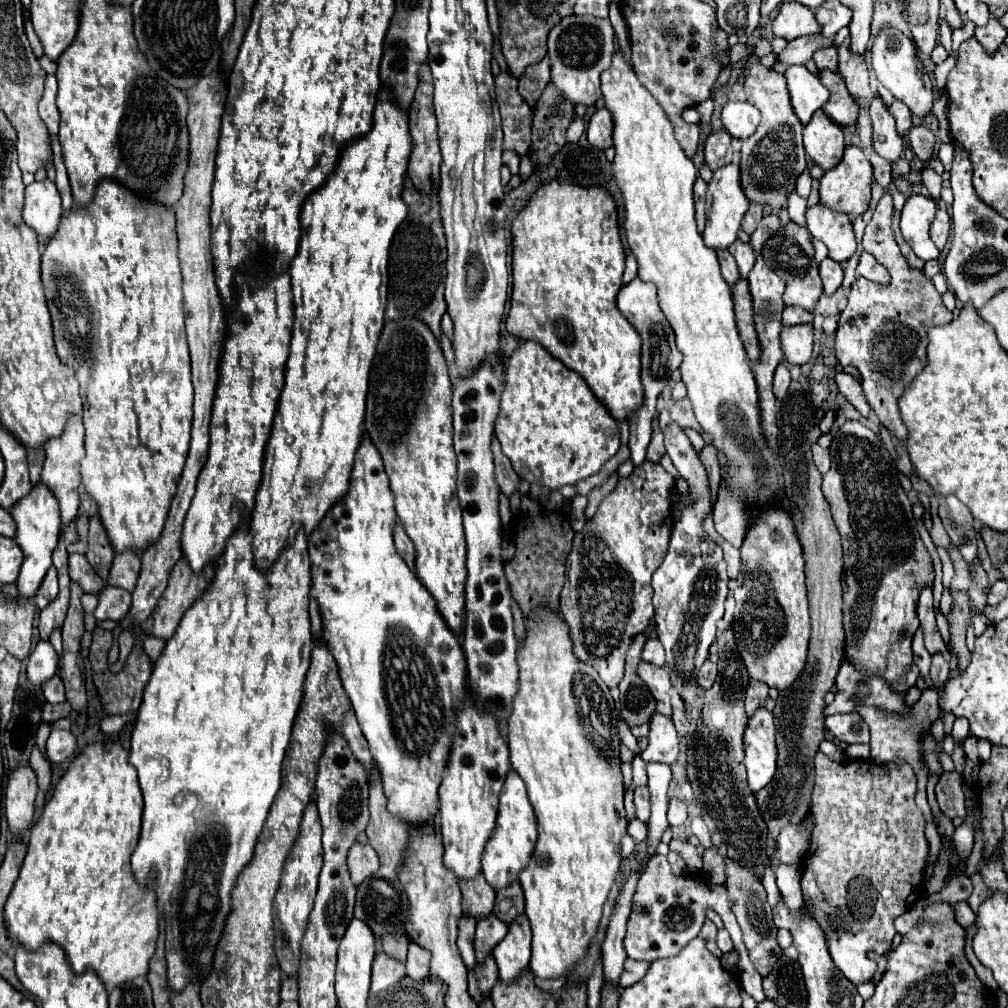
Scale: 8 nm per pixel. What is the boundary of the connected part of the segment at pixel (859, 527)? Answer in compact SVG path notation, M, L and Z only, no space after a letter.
M848 420L832 440L832 466L822 476L822 492L830 504L832 518L844 546L844 632L846 632L846 658L864 676L878 676L890 684L896 692L906 692L918 680L918 668L912 662L910 642L920 627L916 616L916 604L920 590L932 586L934 564L926 550L916 520L912 516L912 504L900 486L898 470L882 440L860 422Z

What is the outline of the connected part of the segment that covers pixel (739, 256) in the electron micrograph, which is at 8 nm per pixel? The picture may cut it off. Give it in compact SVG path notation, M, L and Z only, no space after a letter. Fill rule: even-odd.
M736 240L736 242L732 242L732 244L728 246L728 250L730 250L730 254L736 258L740 274L742 274L742 276L748 276L748 272L752 270L752 266L754 266L754 262L756 262L756 252L754 252L752 244L750 244L750 242L740 242L740 240Z

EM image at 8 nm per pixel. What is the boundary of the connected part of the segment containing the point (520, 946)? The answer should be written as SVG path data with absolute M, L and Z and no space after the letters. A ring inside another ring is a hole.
M520 914L508 924L508 934L492 950L492 954L498 962L500 978L504 982L518 978L518 974L524 968L528 968L528 964L530 964L530 940L532 940L532 934L530 934L528 918L526 918L526 914Z

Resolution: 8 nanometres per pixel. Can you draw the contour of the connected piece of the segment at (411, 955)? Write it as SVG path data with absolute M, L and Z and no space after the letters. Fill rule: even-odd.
M410 942L408 946L408 962L406 962L406 974L414 980L424 980L430 970L430 950Z

